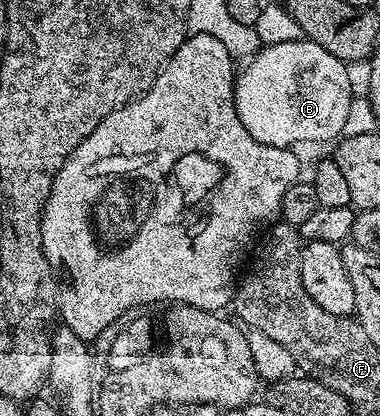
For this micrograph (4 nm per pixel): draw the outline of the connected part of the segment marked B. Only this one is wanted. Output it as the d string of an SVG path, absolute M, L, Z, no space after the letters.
M303 37L296 41L284 41L280 45L263 46L245 65L247 67L243 71L241 68L237 72L234 94L240 121L246 124L248 133L256 141L269 147L294 149L299 146L297 143L326 143L342 135L352 98L351 68L332 57L328 49L320 49L320 45Z

